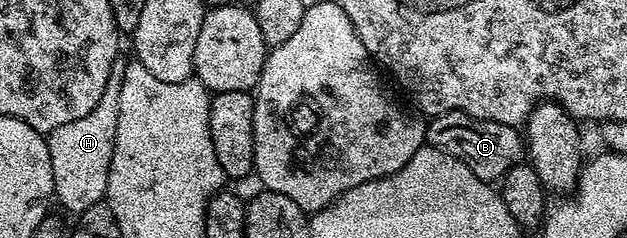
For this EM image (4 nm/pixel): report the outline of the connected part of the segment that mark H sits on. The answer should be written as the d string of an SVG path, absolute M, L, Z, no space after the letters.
M119 54L110 65L108 84L104 93L88 115L62 124L60 132L64 142L55 143L57 155L51 155L55 199L72 214L85 211L92 204L105 199L108 172L111 168L112 152L115 148L116 127L119 123L120 89L124 80L129 57Z

